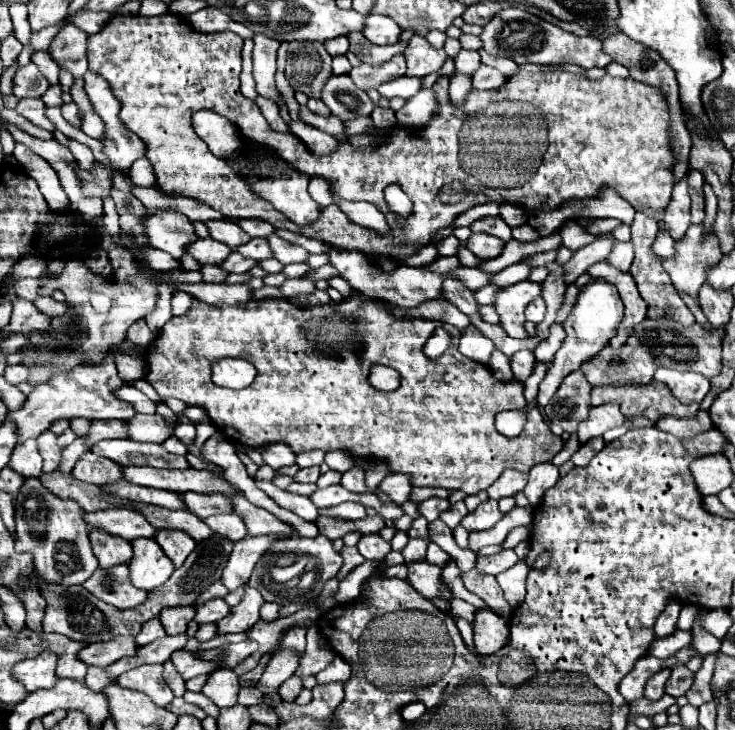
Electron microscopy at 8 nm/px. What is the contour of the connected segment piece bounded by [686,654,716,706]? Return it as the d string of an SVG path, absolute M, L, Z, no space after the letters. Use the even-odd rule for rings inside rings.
M708 654L704 658L700 672L696 672L694 686L686 692L686 698L692 706L702 706L714 698L712 690L710 690L710 680L712 680L712 672L714 672L714 658L716 658L716 654Z

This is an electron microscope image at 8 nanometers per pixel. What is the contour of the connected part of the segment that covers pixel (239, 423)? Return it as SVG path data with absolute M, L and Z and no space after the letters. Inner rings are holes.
M360 294L346 298L342 304L324 306L326 318L328 314L342 314L338 312L340 308L364 308L364 332L352 322L352 328L356 328L356 344L352 350L364 342L364 360L348 350L348 342L336 342L334 346L324 342L324 338L308 338L308 322L314 318L312 308L300 308L282 298L266 298L244 306L210 306L194 298L188 314L170 318L158 338L148 346L146 364L150 372L146 374L146 380L164 400L178 398L188 406L204 408L222 434L246 448L262 448L284 440L296 454L318 448L324 452L348 452L356 458L378 458L388 462L390 472L410 476L412 486L442 486L474 494L494 484L508 468L530 472L536 464L552 462L564 446L562 438L552 434L544 424L540 410L528 408L522 382L510 380L502 384L492 376L488 366L458 352L458 340L462 336L458 328L428 320L396 320L384 306L378 306L378 302ZM438 326L446 328L452 342L440 358L430 360L424 356L422 346ZM222 358L244 358L252 362L258 370L256 380L246 390L226 390L216 386L210 382L210 368ZM376 364L400 372L402 382L398 390L380 392L368 384L370 368ZM502 410L526 410L528 422L520 436L506 438L494 428L494 416Z

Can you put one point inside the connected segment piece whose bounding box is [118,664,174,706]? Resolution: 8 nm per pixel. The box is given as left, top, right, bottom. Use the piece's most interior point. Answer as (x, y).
(148, 679)

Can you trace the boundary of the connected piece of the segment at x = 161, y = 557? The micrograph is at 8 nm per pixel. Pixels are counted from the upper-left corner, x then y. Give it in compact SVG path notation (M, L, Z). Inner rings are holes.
M138 538L138 540L132 540L130 544L134 548L134 556L128 564L132 586L146 592L156 590L174 572L170 558L160 550L154 538Z

